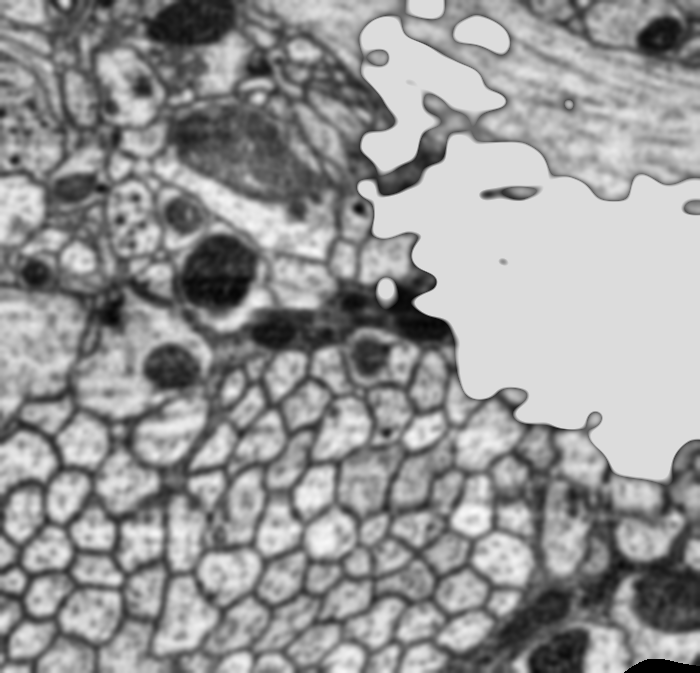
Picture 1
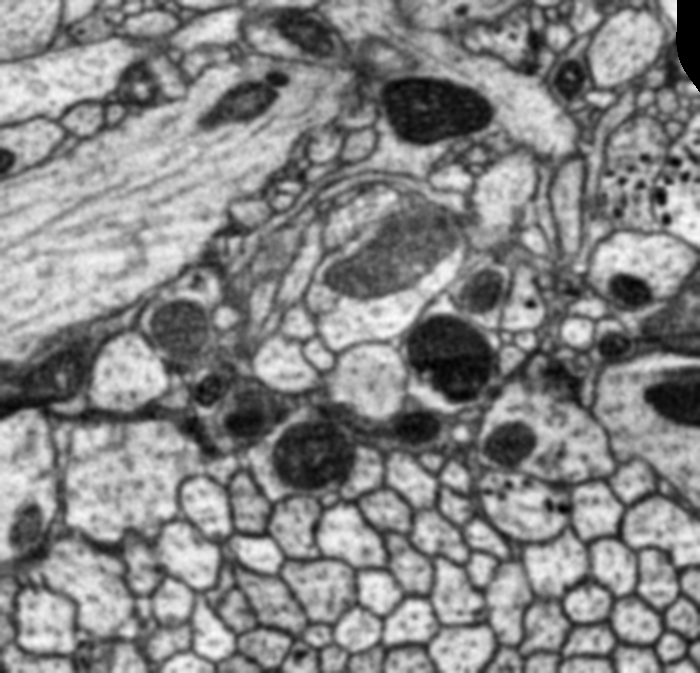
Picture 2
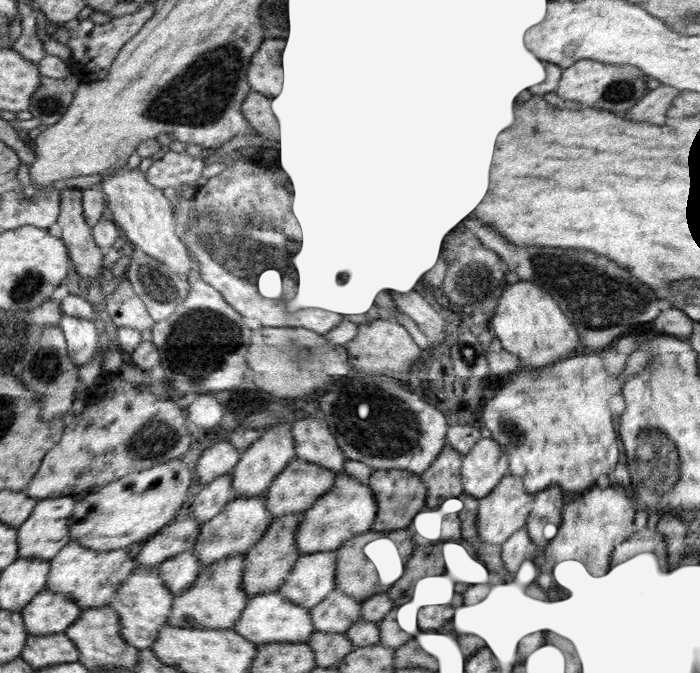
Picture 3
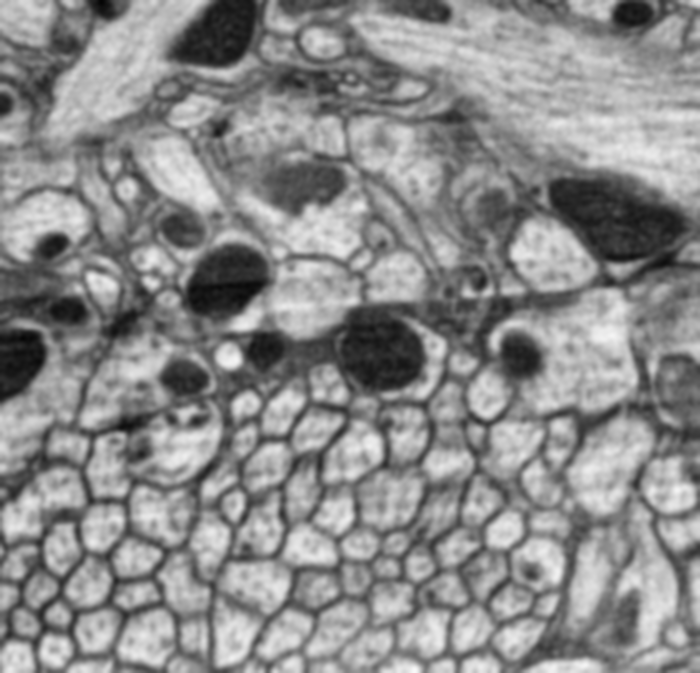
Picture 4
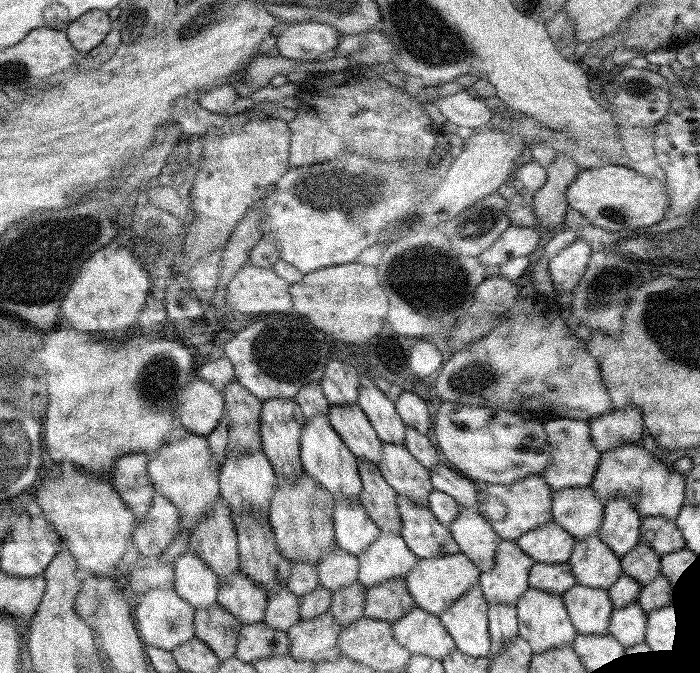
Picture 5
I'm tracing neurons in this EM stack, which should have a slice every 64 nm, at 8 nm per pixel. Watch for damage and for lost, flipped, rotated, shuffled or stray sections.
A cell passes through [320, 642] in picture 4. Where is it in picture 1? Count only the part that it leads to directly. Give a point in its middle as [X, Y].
[285, 622]

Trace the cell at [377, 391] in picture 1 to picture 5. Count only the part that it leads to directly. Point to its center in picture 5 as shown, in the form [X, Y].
[284, 424]

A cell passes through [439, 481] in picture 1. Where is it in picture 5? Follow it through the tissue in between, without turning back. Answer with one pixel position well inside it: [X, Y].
[219, 542]

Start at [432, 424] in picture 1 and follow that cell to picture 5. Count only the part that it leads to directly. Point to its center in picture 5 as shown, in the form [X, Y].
[247, 485]

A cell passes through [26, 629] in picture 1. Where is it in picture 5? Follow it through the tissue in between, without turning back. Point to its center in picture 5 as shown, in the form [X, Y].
[598, 655]

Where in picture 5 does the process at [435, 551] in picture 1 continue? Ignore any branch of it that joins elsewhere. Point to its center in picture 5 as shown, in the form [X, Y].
[220, 631]

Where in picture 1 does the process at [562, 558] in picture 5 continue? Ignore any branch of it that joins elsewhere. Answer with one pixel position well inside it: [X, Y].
[91, 531]

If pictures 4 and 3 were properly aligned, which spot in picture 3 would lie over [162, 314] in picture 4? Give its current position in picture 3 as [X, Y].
[139, 375]

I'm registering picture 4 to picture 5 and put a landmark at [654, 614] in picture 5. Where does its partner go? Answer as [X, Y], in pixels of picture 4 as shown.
[26, 645]

